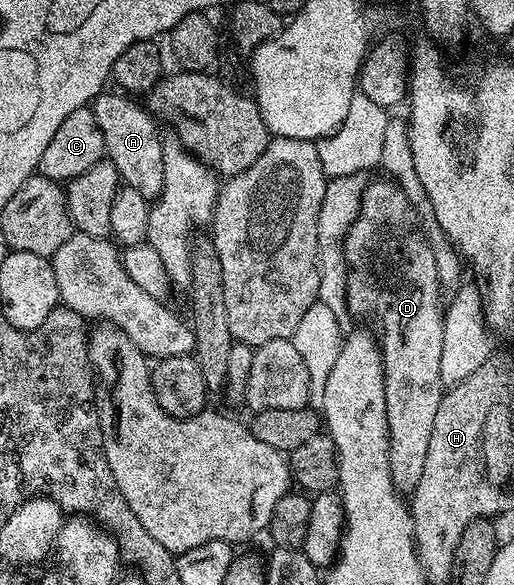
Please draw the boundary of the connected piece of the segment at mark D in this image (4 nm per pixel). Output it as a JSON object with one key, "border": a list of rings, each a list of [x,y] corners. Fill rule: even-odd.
{"border":[[[372,179],[367,182],[361,195],[357,218],[344,237],[345,263],[348,268],[346,303],[353,318],[369,317],[372,320],[371,328],[378,338],[380,361],[384,365],[390,479],[401,495],[410,495],[416,489],[418,479],[422,479],[422,471],[426,471],[430,431],[434,431],[438,403],[442,403],[446,392],[440,372],[444,321],[442,301],[440,303],[442,282],[434,263],[434,251],[428,238],[418,228],[411,203],[396,182],[383,180]]]}

